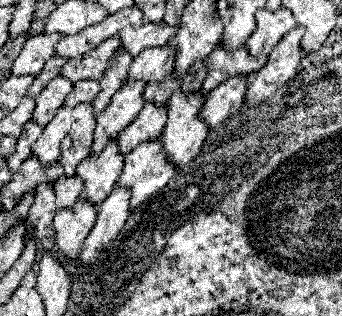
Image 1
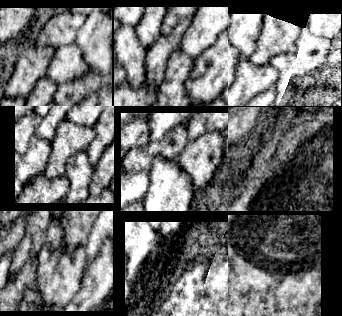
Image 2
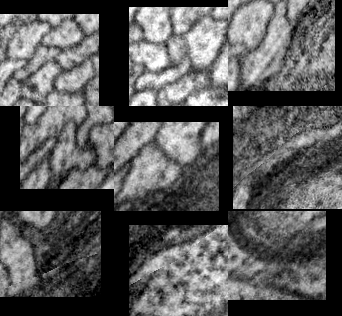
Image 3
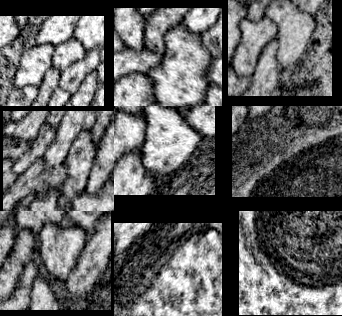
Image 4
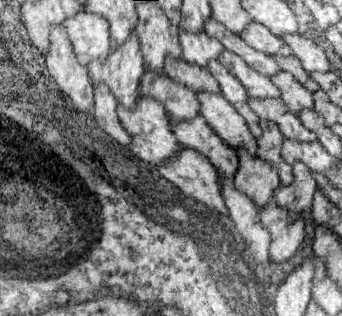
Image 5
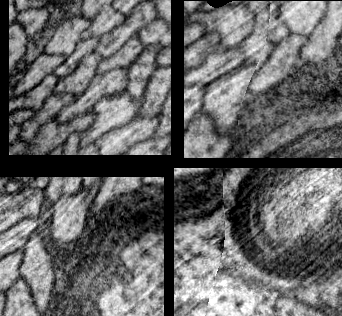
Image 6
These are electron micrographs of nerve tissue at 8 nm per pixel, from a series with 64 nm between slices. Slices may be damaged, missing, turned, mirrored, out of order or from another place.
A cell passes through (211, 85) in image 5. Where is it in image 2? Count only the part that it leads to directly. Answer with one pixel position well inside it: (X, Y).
(129, 137)

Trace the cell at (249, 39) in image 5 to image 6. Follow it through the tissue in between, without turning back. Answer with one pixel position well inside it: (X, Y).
(106, 21)

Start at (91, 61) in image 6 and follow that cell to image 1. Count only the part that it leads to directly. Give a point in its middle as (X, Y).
(49, 102)

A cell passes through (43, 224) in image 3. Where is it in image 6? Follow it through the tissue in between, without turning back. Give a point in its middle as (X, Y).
(69, 217)

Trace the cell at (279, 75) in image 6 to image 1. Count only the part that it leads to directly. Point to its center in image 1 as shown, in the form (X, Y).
(228, 100)

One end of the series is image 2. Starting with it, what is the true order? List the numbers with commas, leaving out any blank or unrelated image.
2, 4, 1, 5, 3, 6

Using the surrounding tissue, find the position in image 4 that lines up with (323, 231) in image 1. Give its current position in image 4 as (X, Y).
(323, 244)

